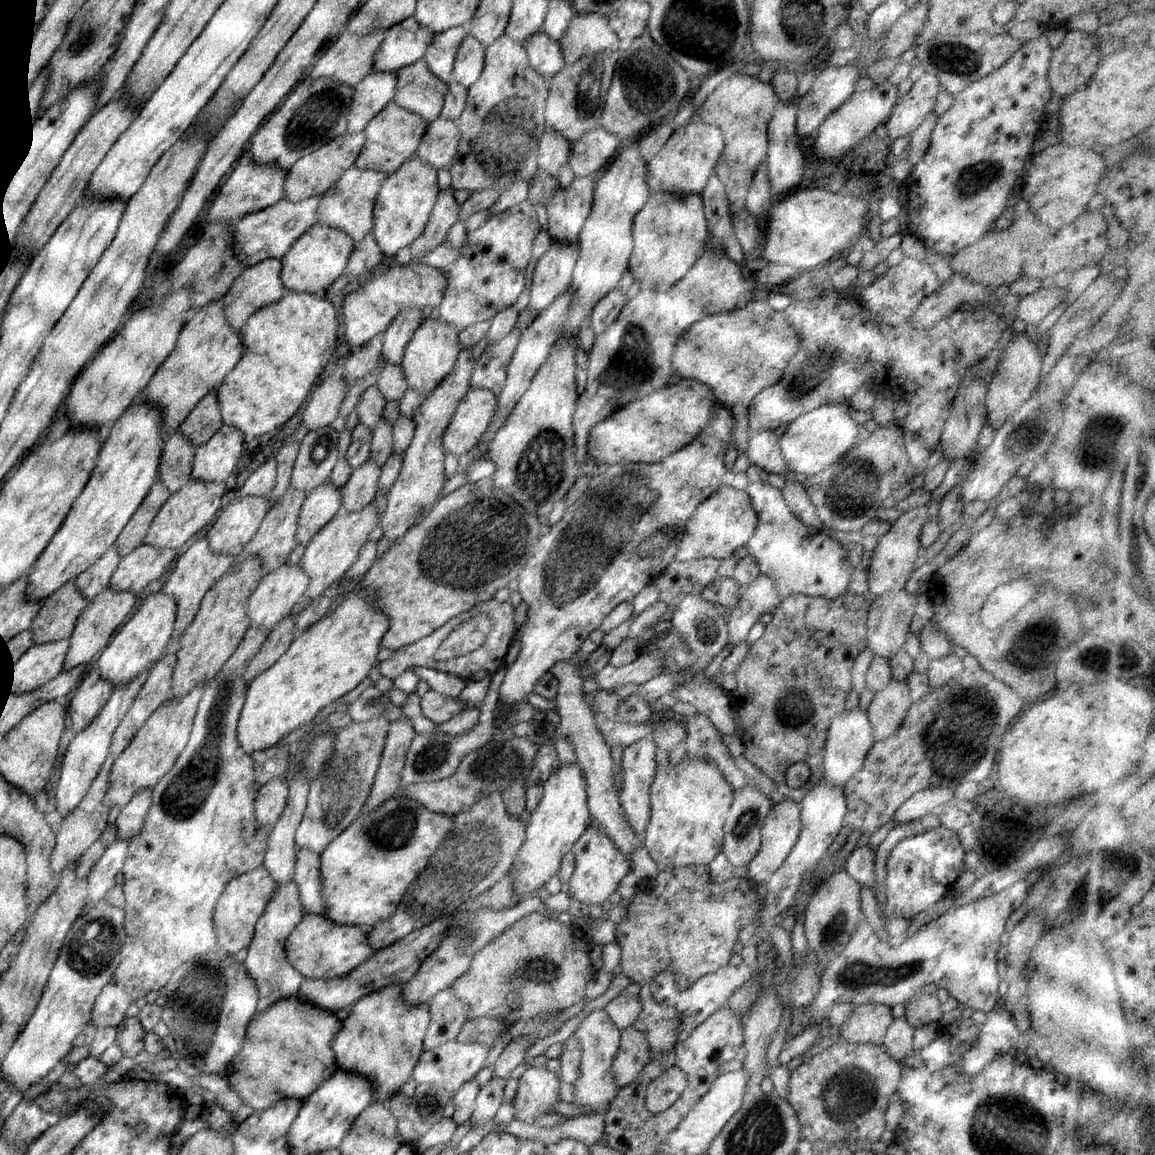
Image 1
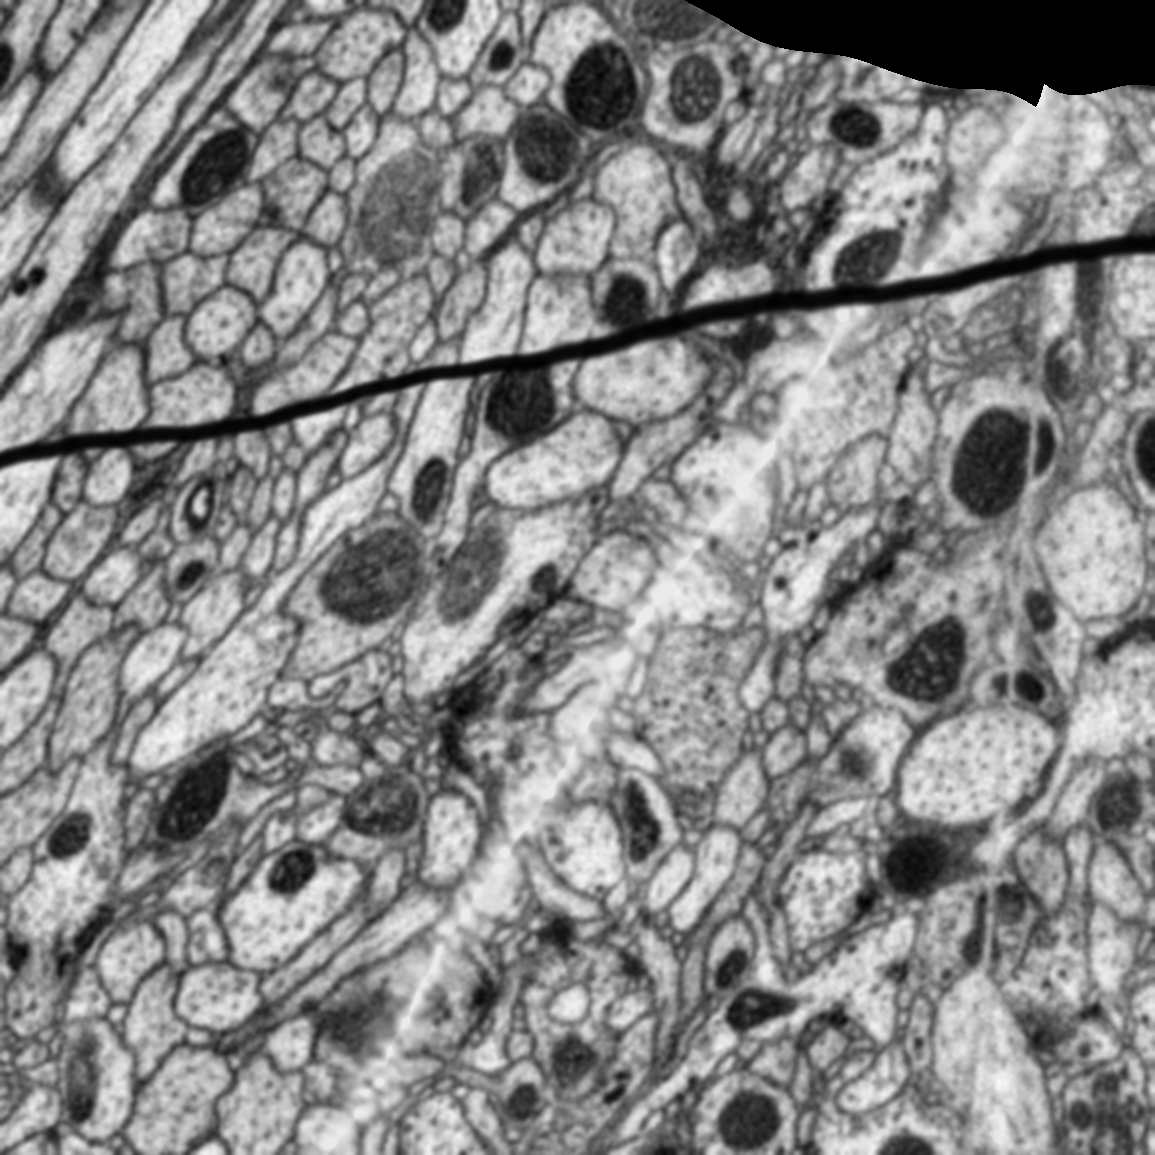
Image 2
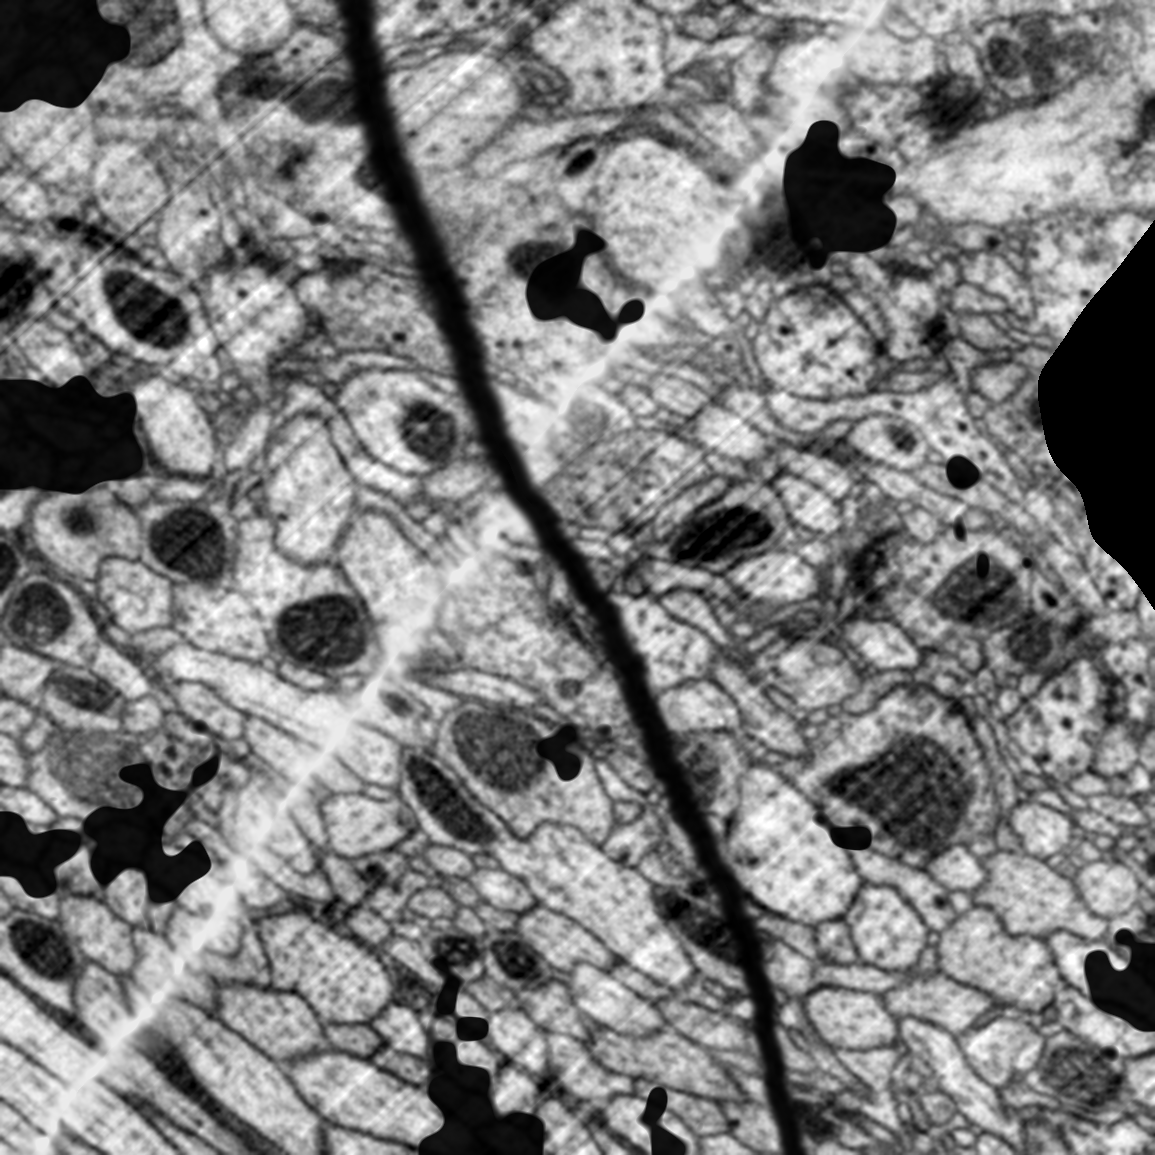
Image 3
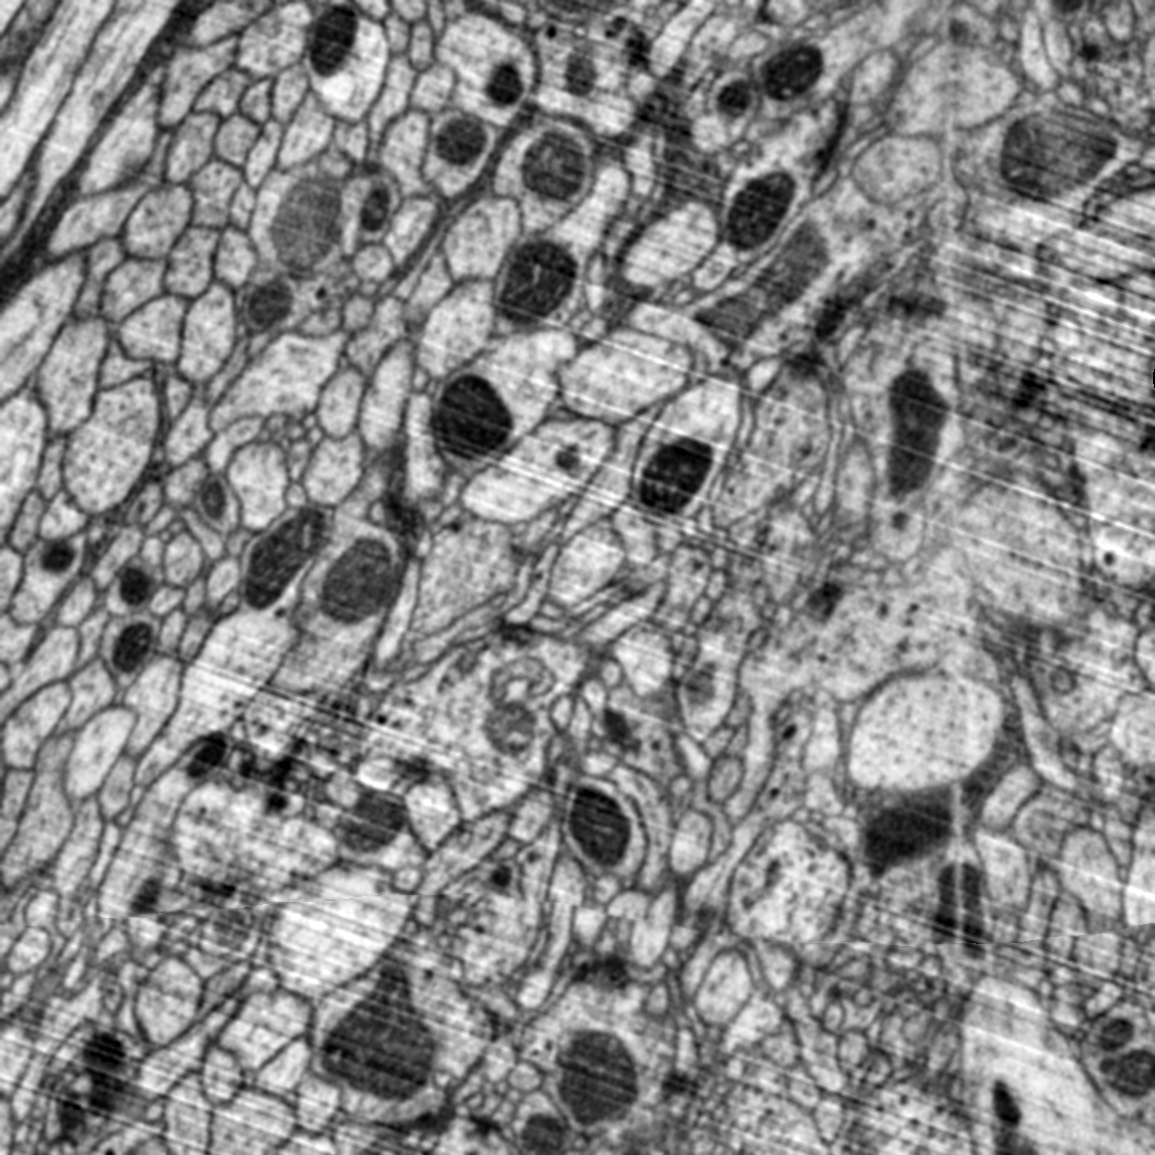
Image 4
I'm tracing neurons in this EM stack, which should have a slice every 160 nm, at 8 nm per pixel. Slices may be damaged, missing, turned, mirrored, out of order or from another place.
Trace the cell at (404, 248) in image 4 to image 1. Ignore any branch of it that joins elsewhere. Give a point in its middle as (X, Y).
(596, 150)

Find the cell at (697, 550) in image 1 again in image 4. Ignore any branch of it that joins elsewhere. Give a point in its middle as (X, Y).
(586, 564)

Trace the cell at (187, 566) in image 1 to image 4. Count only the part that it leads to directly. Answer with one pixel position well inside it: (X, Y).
(33, 721)

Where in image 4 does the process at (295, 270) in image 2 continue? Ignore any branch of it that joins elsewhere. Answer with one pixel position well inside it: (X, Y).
(209, 331)

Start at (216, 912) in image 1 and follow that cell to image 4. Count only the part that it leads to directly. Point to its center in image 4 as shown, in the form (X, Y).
(168, 1002)

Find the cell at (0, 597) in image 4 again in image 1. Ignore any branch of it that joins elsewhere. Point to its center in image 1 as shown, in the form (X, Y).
(134, 535)

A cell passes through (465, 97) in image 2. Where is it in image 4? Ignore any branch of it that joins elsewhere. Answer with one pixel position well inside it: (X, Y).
(352, 140)

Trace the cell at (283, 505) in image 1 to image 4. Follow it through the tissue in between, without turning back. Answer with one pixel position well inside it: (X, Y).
(93, 688)

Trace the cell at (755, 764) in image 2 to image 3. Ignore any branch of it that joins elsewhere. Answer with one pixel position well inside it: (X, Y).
(715, 427)

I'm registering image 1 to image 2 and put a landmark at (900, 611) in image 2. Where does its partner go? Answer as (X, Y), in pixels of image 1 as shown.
(1003, 588)

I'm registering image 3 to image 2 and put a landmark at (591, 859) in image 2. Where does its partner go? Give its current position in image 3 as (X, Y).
(767, 579)

